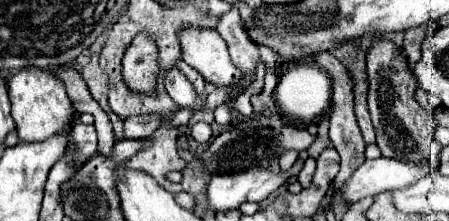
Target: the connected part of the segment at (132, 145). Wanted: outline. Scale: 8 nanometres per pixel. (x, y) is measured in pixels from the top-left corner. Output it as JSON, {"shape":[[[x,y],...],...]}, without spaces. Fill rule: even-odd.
{"shape":[[[124,138],[122,142],[116,144],[116,148],[114,148],[114,156],[116,156],[116,160],[124,162],[128,156],[138,154],[142,148],[144,148],[142,140],[130,140],[130,138]]]}

